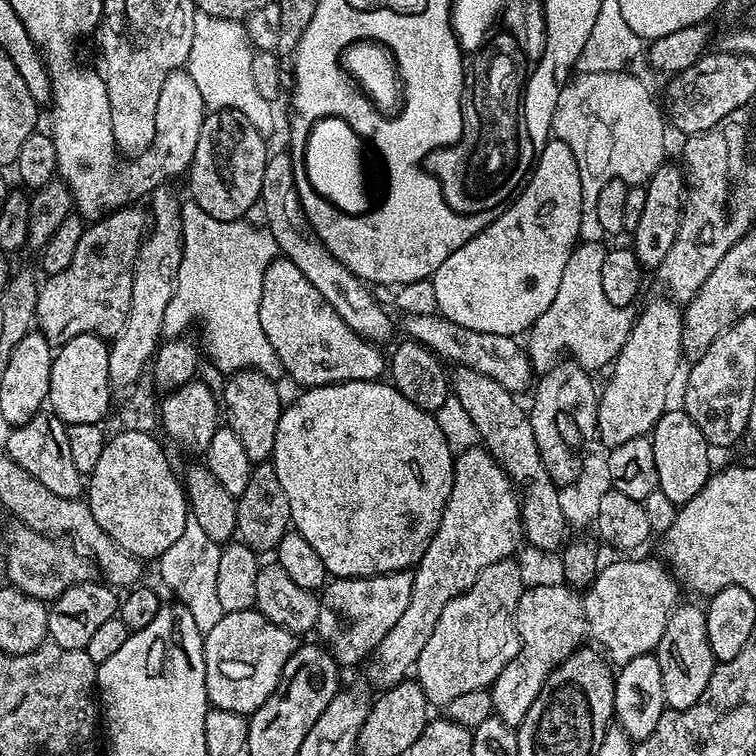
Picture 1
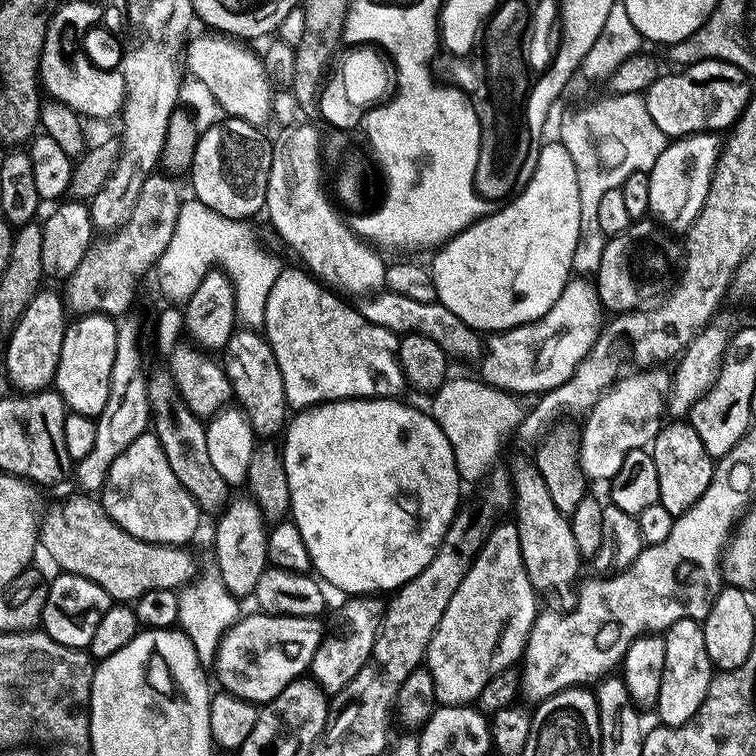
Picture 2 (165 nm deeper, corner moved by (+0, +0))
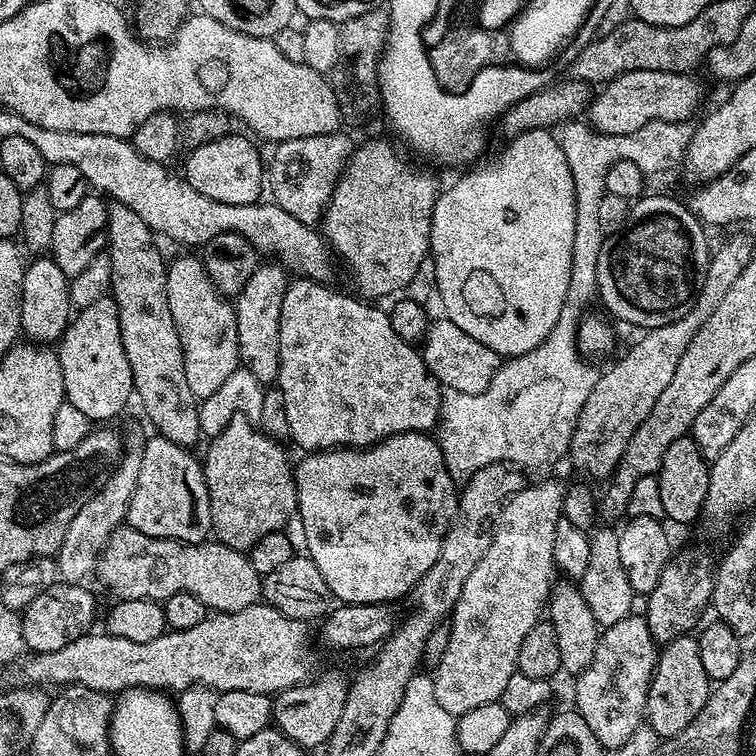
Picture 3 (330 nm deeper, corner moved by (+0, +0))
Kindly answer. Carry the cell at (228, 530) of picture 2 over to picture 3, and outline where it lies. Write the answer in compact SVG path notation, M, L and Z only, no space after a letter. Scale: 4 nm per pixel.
M237 414L217 436L211 437L208 453L202 456L202 467L212 515L212 532L221 544L234 550L247 553L248 549L258 542L258 538L271 532L281 531L288 519L297 515L296 478L293 461L288 461L288 452L279 440L273 440L261 432L253 421Z

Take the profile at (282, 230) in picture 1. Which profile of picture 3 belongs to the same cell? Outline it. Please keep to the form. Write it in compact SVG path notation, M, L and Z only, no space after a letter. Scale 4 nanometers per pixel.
M343 131L318 134L310 138L281 140L275 145L276 153L266 168L266 184L272 188L271 199L286 214L294 214L298 222L313 226L321 223L336 184L348 165L354 151L354 143Z

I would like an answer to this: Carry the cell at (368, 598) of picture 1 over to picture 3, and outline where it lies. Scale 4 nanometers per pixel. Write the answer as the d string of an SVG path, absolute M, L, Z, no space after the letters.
M320 676L309 679L302 684L296 684L293 688L279 693L272 702L272 719L275 727L284 732L294 743L299 744L305 750L311 750L319 746L327 745L328 739L334 734L334 726L338 726L338 718L342 718L344 702L348 698L348 684L340 676Z

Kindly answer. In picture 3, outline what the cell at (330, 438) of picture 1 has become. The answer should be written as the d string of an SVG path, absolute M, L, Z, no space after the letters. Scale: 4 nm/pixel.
M403 432L397 436L388 436L370 448L334 448L314 452L303 458L305 460L301 464L297 463L294 468L298 521L300 520L301 526L304 527L304 544L308 547L305 548L306 555L316 563L318 570L322 570L322 578L326 578L326 586L330 586L333 597L340 604L382 604L396 602L399 596L407 597L420 583L426 570L434 566L442 550L444 536L448 532L448 527L452 525L452 519L456 516L458 484L448 473L439 443L431 435L422 432Z

